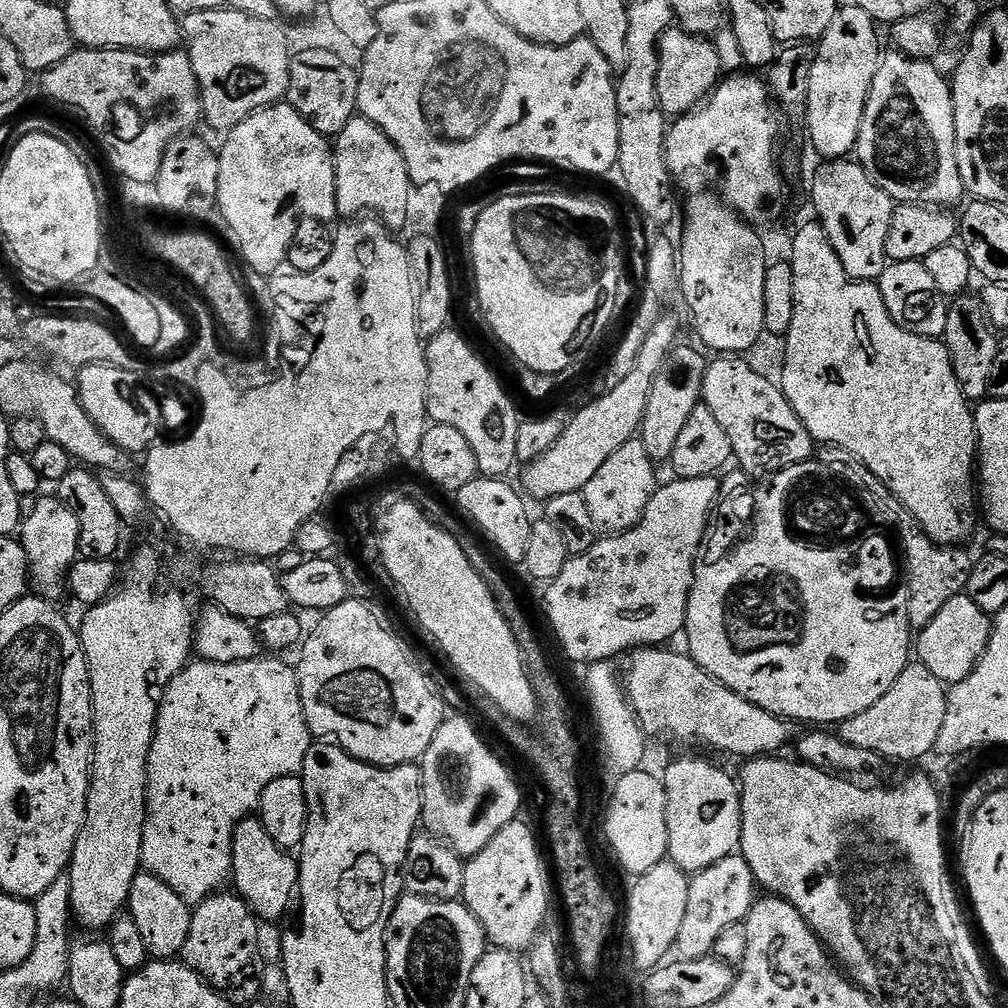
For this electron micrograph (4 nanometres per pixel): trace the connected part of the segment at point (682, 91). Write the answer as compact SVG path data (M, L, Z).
M673 26L660 39L658 62L658 102L669 118L679 118L696 111L712 95L722 79L718 50L711 39Z

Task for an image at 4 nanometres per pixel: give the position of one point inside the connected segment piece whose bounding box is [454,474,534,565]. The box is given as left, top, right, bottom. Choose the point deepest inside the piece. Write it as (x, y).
(491, 503)

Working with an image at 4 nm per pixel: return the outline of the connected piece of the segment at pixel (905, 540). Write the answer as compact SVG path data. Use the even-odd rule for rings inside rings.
M911 518L901 519L898 524L902 555L908 569L908 622L913 629L930 626L930 621L950 602L950 598L961 595L968 587L974 556L964 552L963 547L935 544Z

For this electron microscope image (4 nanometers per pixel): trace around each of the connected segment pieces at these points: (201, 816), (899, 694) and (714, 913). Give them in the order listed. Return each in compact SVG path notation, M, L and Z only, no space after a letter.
M264 654L254 660L247 660L246 662L230 662L223 664L222 662L214 662L213 660L197 659L195 662L189 663L188 667L183 668L172 681L164 687L164 696L160 699L160 709L156 715L156 733L152 739L150 746L150 758L148 759L148 817L144 819L144 833L142 834L142 854L140 855L140 863L143 871L154 874L158 878L162 878L162 882L166 882L166 886L170 886L170 890L174 890L174 894L178 894L178 898L182 898L189 906L201 904L202 901L208 899L217 890L225 887L224 883L229 883L232 874L232 839L234 838L234 830L238 826L238 822L249 819L259 809L260 799L266 790L266 786L270 786L270 782L274 782L274 778L286 778L287 776L294 776L304 771L304 763L306 762L306 754L311 750L314 743L312 731L308 728L306 722L306 714L302 710L302 698L300 697L300 678L295 667L287 668L283 664L283 659L273 658L271 655Z
M909 662L902 674L898 674L894 686L890 686L890 690L886 690L886 694L882 694L882 698L870 706L870 710L862 710L862 714L839 725L838 734L850 742L850 746L870 750L885 761L920 760L936 747L942 722L946 722L947 705L945 684L934 678L926 666L919 662Z
M739 854L722 858L722 862L714 862L714 866L695 873L688 881L686 915L682 917L682 926L678 929L675 951L686 960L711 957L722 930L726 930L726 926L747 921L748 911L752 909L757 896L758 885L754 874Z

